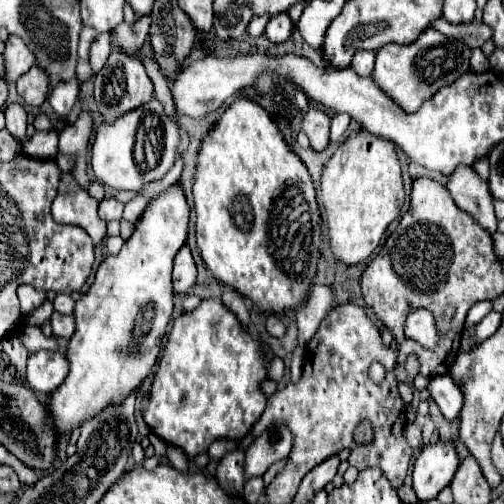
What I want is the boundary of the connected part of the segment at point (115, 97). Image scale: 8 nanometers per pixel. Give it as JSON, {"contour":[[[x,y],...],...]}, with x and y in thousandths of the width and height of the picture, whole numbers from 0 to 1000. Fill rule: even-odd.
{"contour":[[[224,95],[212,119],[212,131],[204,131],[188,147],[188,198],[196,210],[196,222],[204,238],[224,238],[240,230],[252,218],[264,218],[268,210],[280,210],[284,202],[304,194],[304,163],[288,143],[284,123],[276,111],[256,111],[236,95]]]}

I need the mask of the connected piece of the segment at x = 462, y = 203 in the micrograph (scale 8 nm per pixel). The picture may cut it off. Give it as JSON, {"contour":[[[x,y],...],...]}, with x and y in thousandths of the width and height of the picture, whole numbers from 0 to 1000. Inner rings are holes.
{"contour":[[[907,329],[887,349],[887,377],[903,405],[931,421],[954,444],[954,452],[962,452],[970,464],[986,456],[970,369],[966,361],[958,365],[958,353],[935,329]]]}

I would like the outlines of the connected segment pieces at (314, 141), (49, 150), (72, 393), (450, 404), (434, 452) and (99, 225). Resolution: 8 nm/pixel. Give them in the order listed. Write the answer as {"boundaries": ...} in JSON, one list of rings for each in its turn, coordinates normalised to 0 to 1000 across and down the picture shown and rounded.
{"boundaries":[[[[613,210],[601,222],[601,242],[597,242],[597,262],[609,266],[617,294],[621,298],[645,298],[653,286],[653,246],[657,234],[649,222]]],[[[113,258],[93,262],[69,262],[62,278],[50,282],[50,306],[62,313],[93,317],[109,310],[109,282],[113,282]]],[[[347,365],[335,381],[319,385],[288,413],[284,429],[272,440],[268,460],[244,484],[240,500],[232,508],[212,508],[200,520],[181,571],[149,599],[145,615],[149,663],[137,675],[129,702],[137,718],[137,742],[129,758],[101,778],[93,806],[113,869],[121,869],[129,857],[161,849],[165,837],[196,825],[208,813],[208,806],[244,798],[300,742],[300,730],[312,718],[319,675],[327,667],[343,619],[339,532],[347,504],[359,496],[359,488],[367,488],[371,440],[375,440],[375,405],[363,389],[359,369]]],[[[863,746],[851,758],[851,786],[855,794],[871,806],[875,821],[891,833],[911,825],[911,813],[919,806],[919,782],[911,774],[911,766],[887,746]]],[[[851,881],[835,893],[819,925],[819,972],[831,996],[851,996],[895,956],[911,909],[895,881]]],[[[121,345],[117,381],[101,405],[101,425],[109,440],[161,448],[181,468],[185,484],[196,484],[208,472],[212,444],[196,433],[192,409],[196,401],[181,393],[141,345]]]]}

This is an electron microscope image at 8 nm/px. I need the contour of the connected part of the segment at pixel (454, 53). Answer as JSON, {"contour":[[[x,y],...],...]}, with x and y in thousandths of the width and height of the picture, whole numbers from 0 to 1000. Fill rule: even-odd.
{"contour":[[[851,56],[827,75],[827,83],[812,91],[768,87],[752,95],[736,155],[744,155],[748,171],[780,202],[788,202],[788,210],[800,210],[800,218],[808,222],[823,222],[843,198],[859,194],[859,187],[875,171],[903,163],[911,151],[927,143],[931,111],[935,111],[935,95],[927,87],[903,75],[887,75],[863,56]]]}

